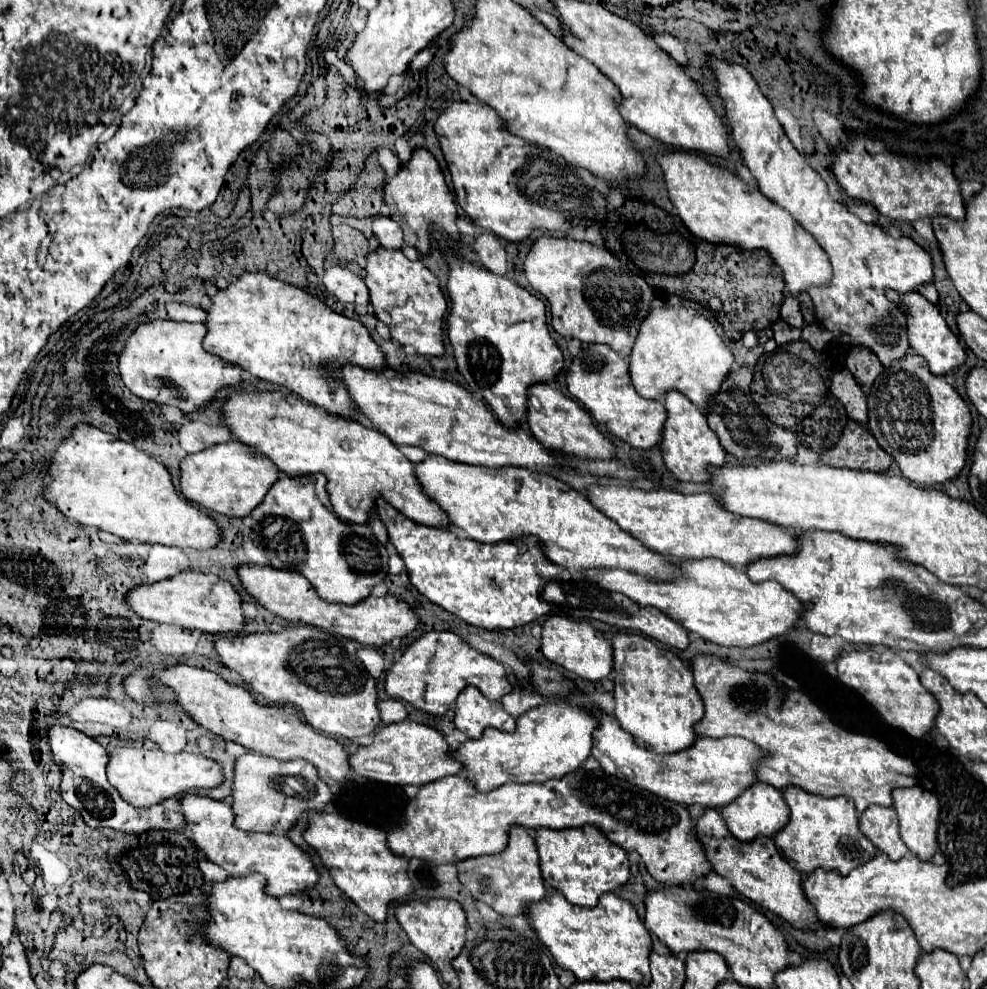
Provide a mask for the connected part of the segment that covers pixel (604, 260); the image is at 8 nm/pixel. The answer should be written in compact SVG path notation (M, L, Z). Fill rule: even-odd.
M542 235L528 251L524 259L524 271L526 279L530 285L540 291L548 303L550 303L550 313L552 313L552 327L564 335L564 337L576 337L584 343L606 343L610 345L618 355L628 357L638 333L638 325L648 315L654 299L652 287L648 283L634 275L624 271L622 263L610 255L604 247L596 247L586 241L574 241L568 237L548 237Z

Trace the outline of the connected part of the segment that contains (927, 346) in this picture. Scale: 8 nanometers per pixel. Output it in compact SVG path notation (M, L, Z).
M886 291L886 297L896 303L896 307L904 307L904 317L906 317L906 327L908 327L908 343L914 349L914 353L918 353L920 357L924 357L930 365L930 371L934 375L944 375L946 371L962 365L966 361L966 353L964 347L960 345L958 337L948 329L946 321L942 319L940 311L936 309L936 305L932 305L926 297L922 297L916 291L910 293L896 293L896 291Z

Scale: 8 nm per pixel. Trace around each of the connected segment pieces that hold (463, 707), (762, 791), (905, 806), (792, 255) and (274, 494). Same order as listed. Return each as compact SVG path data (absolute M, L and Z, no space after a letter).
M464 687L456 699L456 727L470 739L478 739L486 727L514 731L516 719L498 701L486 699L476 687Z
M762 781L750 785L732 803L720 807L720 813L722 813L730 833L740 841L752 841L756 835L770 835L772 837L788 821L788 805L782 797L782 791L772 787L770 783L762 783Z
M896 787L892 791L894 809L900 821L900 835L908 849L922 861L930 861L936 851L938 797L924 787Z
M688 151L658 153L656 161L664 171L670 201L692 235L710 243L736 245L740 249L766 249L784 273L788 295L798 295L812 285L826 285L830 281L832 265L816 239L812 239L788 211L774 205L742 177Z
M310 473L300 477L280 475L280 479L270 487L264 501L252 511L254 527L252 541L262 549L264 557L276 569L294 569L300 571L316 589L320 599L334 603L358 603L368 597L372 587L380 583L388 573L388 551L386 547L372 535L368 525L348 523L334 515L328 493L326 493L326 477L322 473Z

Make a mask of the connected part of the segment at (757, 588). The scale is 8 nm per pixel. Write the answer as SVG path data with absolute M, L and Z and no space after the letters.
M680 559L674 565L678 567L678 577L672 581L644 579L644 575L636 575L634 571L624 569L584 569L582 577L600 583L600 587L604 587L606 591L620 591L622 595L628 595L634 603L640 603L642 607L656 607L664 611L670 619L676 619L676 623L684 625L686 631L726 647L752 647L776 635L784 635L800 617L800 601L792 593L784 591L776 581L752 583L744 571L730 567L720 559Z

